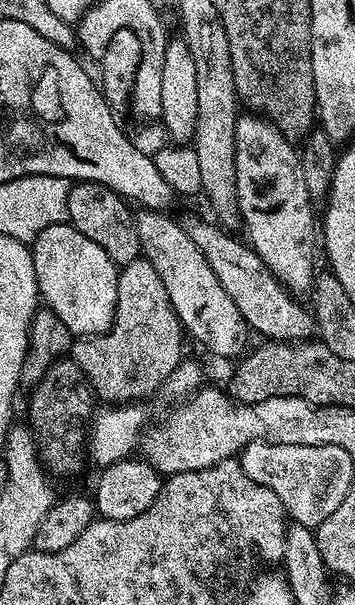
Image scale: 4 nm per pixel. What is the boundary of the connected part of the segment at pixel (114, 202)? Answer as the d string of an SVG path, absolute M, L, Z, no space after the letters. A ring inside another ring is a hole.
M78 181L71 186L68 193L67 220L88 241L96 241L104 253L119 268L127 267L133 259L142 255L140 237L136 233L136 215L131 204L118 195L108 185Z

